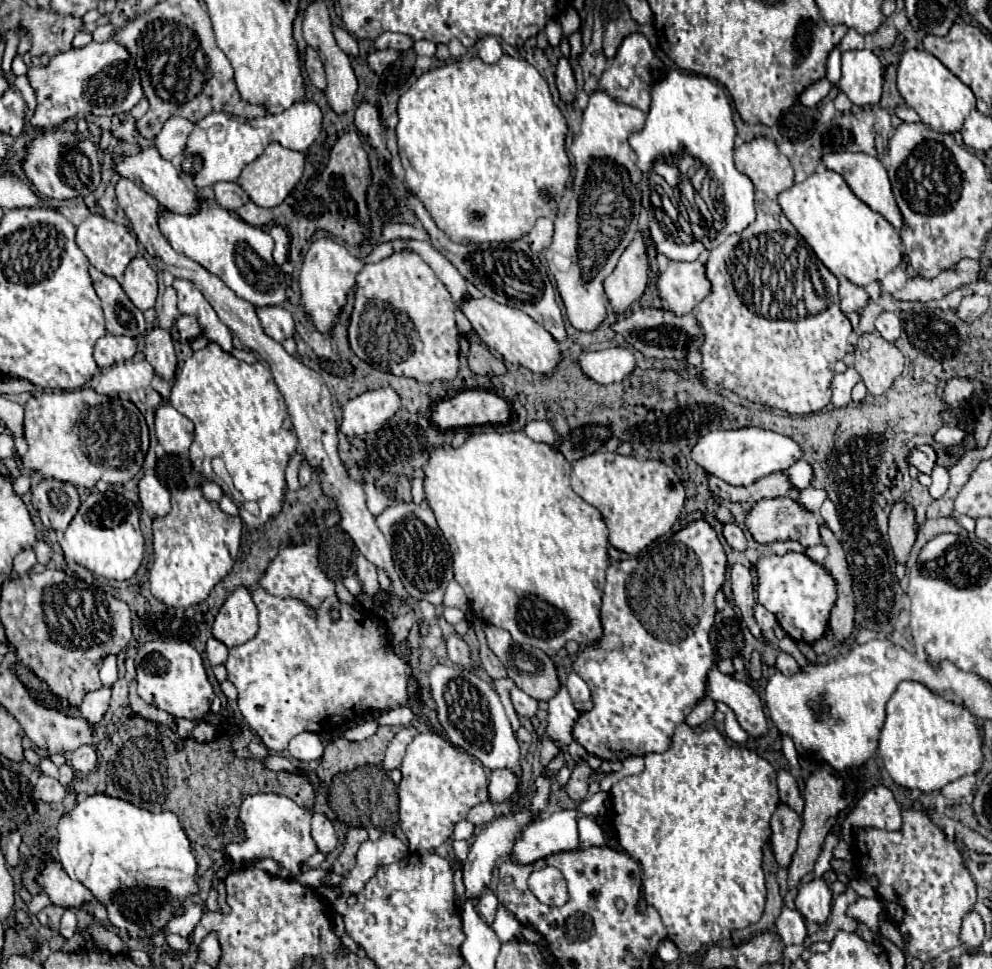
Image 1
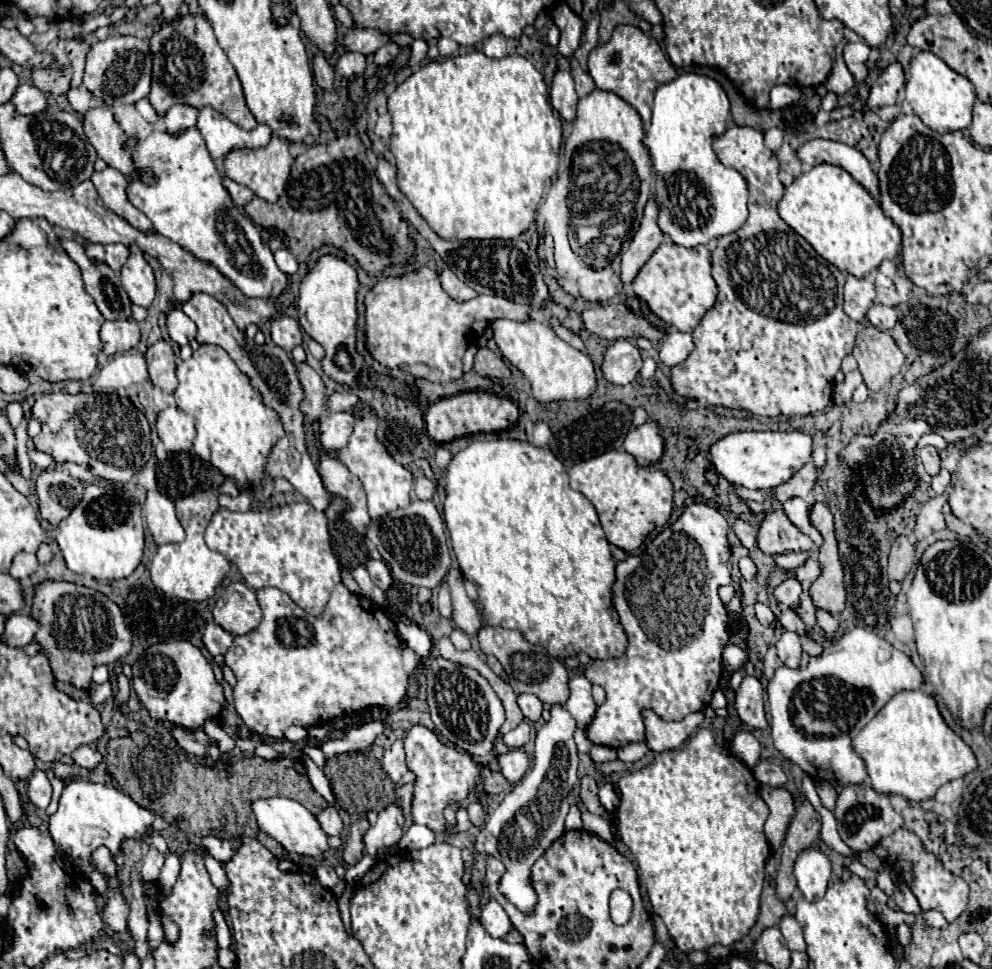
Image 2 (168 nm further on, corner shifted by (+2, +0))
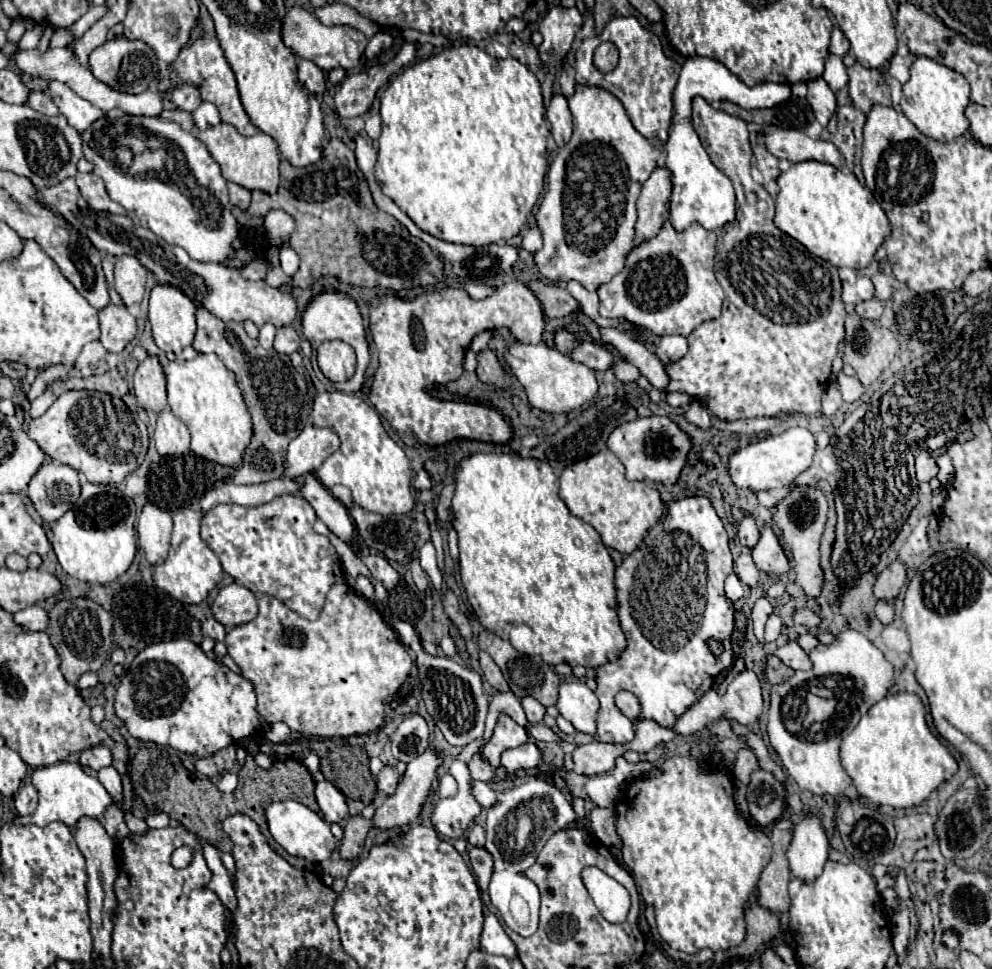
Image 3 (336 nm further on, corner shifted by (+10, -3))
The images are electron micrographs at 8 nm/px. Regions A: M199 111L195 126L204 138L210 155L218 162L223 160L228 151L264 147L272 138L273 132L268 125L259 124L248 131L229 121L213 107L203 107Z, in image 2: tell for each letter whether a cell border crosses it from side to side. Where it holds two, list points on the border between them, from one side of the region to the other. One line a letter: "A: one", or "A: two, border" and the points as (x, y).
A: one

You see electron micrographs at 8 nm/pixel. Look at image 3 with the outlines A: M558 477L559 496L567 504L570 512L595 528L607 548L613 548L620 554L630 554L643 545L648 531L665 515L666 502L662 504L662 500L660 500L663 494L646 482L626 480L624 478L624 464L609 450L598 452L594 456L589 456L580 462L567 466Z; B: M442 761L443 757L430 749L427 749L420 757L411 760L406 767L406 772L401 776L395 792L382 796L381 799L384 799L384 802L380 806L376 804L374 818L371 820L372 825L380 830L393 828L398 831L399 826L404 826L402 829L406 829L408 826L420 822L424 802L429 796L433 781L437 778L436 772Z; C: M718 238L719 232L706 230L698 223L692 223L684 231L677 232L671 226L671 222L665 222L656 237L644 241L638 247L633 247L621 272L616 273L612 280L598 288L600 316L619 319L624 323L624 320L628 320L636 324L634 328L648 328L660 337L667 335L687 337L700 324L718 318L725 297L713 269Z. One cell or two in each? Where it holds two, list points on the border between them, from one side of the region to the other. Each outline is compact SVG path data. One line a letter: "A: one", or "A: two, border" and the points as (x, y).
A: one
B: one
C: one

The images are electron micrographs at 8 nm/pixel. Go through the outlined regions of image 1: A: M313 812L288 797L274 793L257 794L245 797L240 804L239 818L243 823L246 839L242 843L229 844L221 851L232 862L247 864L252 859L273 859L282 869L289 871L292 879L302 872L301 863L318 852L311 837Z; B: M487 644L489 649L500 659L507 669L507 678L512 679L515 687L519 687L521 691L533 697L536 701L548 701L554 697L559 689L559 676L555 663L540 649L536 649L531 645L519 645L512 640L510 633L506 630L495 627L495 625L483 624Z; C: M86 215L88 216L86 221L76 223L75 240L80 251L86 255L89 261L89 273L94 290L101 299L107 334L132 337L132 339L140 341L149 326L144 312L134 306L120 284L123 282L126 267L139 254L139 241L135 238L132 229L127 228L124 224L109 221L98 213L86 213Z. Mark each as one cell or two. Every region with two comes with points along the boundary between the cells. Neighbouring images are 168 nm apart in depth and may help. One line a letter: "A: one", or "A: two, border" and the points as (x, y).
A: one
B: one
C: two, border (89, 266), (92, 265), (106, 275), (113, 276), (119, 283)

